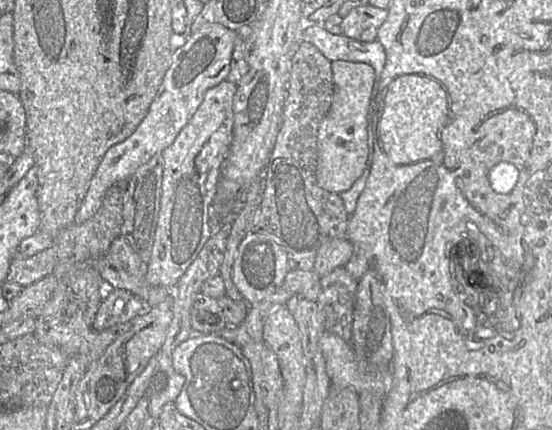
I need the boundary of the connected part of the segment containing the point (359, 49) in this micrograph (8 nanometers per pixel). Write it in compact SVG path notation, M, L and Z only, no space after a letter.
M322 24L303 26L301 38L312 43L330 61L344 60L364 62L371 65L375 71L375 82L371 98L372 100L375 99L386 61L385 49L378 40L364 42L343 34L332 34Z

